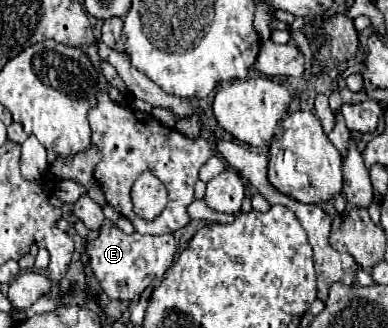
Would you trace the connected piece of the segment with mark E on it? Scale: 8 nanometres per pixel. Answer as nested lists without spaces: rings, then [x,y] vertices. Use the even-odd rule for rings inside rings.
[[[101,227],[99,237],[93,241],[87,241],[87,253],[91,255],[91,265],[95,279],[99,281],[101,289],[109,299],[119,301],[133,301],[139,297],[155,279],[161,279],[163,273],[169,269],[169,265],[175,259],[177,245],[171,233],[167,235],[141,235],[131,233],[125,235],[117,227]]]

